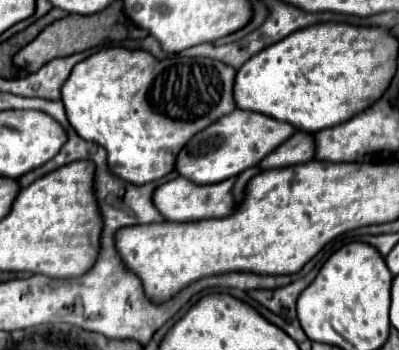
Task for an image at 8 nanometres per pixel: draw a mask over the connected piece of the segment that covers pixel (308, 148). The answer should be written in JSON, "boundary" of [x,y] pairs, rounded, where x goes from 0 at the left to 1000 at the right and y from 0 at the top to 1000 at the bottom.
{"boundary":[[[737,380],[717,409],[707,409],[697,426],[687,426],[657,466],[657,483],[692,483],[717,471],[747,471],[787,454],[792,409],[782,380]]]}

